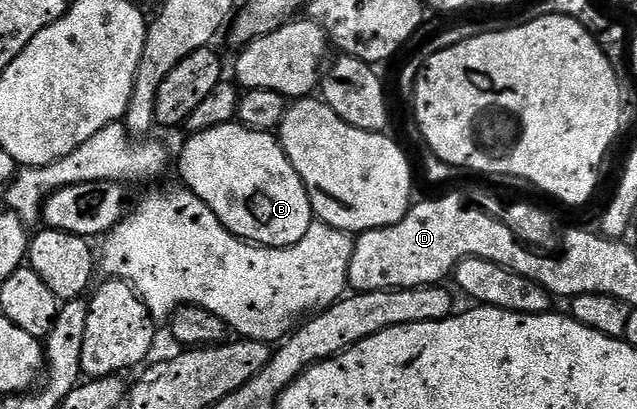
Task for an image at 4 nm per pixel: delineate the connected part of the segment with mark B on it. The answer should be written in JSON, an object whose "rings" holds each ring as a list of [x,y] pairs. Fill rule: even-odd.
{"rings":[[[232,122],[222,124],[221,126],[213,126],[204,132],[190,133],[186,138],[188,140],[184,142],[183,149],[179,152],[179,176],[187,183],[184,184],[186,191],[192,192],[197,198],[201,198],[201,202],[205,202],[205,206],[209,206],[209,210],[213,210],[213,214],[217,214],[219,221],[222,222],[232,234],[239,237],[241,240],[247,241],[248,244],[257,244],[260,248],[284,248],[285,246],[293,246],[297,242],[301,242],[301,238],[305,238],[309,226],[313,223],[309,194],[305,190],[305,186],[301,182],[297,170],[293,170],[293,166],[285,154],[283,145],[279,143],[278,139],[276,139],[272,133],[249,130],[244,124]]]}

